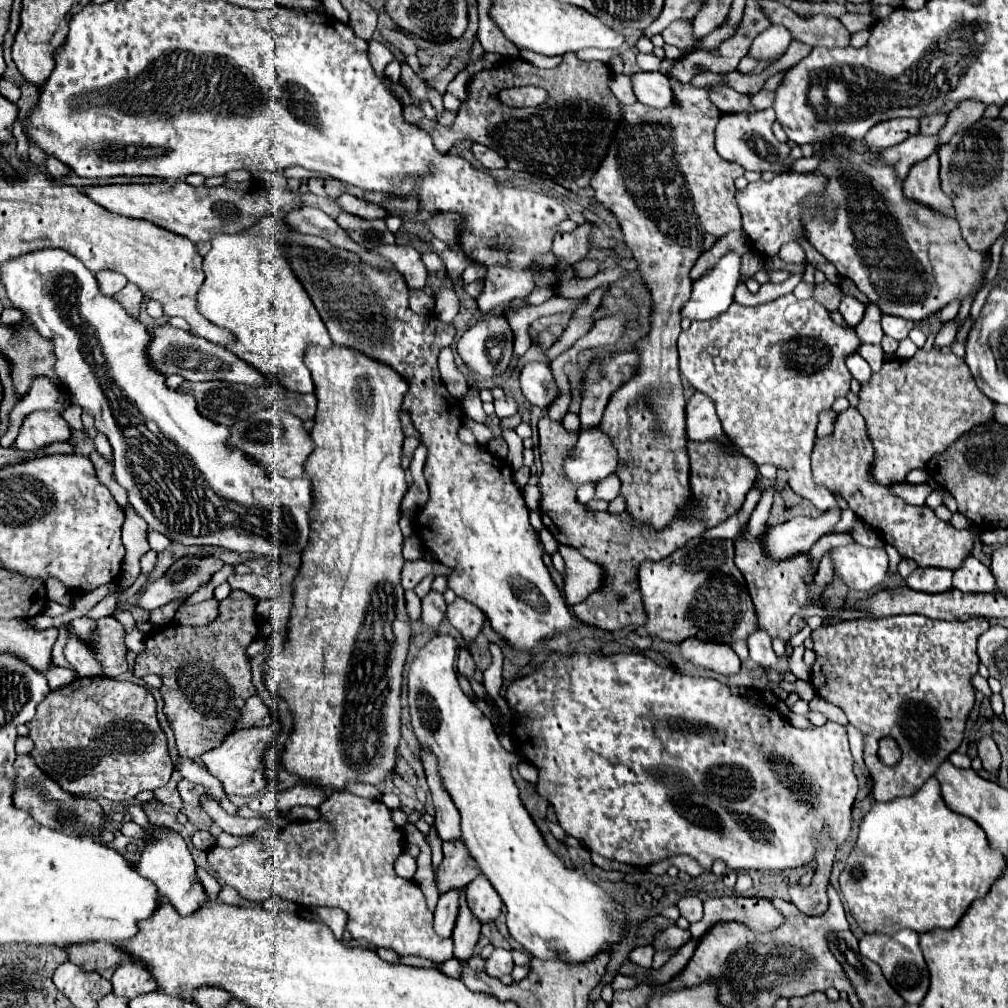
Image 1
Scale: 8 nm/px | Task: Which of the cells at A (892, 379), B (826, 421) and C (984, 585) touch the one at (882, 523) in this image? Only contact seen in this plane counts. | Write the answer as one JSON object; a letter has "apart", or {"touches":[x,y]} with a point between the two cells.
{"A":{"touches":[873,449]},"B":{"touches":[833,429]},"C":{"touches":[962,563]}}

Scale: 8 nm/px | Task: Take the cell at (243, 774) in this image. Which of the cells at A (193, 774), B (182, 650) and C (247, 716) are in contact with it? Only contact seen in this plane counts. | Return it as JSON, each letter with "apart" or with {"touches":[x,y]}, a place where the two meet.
{"A":{"touches":[216,779]},"B":{"touches":[215,747]},"C":{"touches":[251,727]}}

